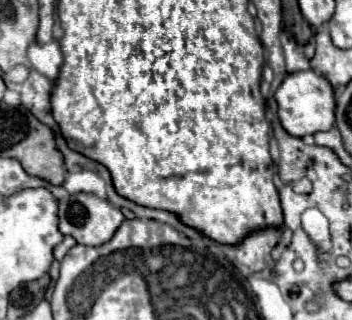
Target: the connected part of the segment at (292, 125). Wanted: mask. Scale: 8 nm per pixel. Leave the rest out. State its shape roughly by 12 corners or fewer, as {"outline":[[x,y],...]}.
{"outline":[[316,71],[274,93],[292,137],[334,127],[334,89]]}

